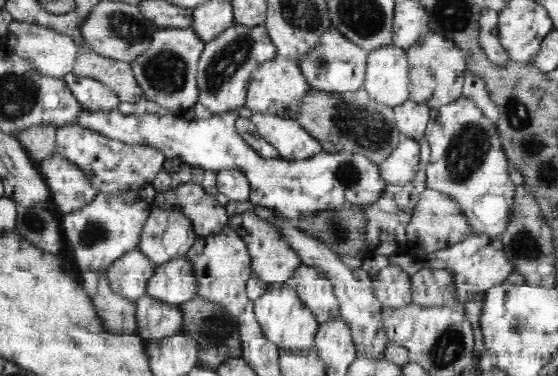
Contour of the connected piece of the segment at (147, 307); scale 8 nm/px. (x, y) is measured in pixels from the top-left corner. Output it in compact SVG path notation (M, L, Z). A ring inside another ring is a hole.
M148 295L135 301L135 335L148 346L150 342L171 338L181 333L182 314L173 306Z

